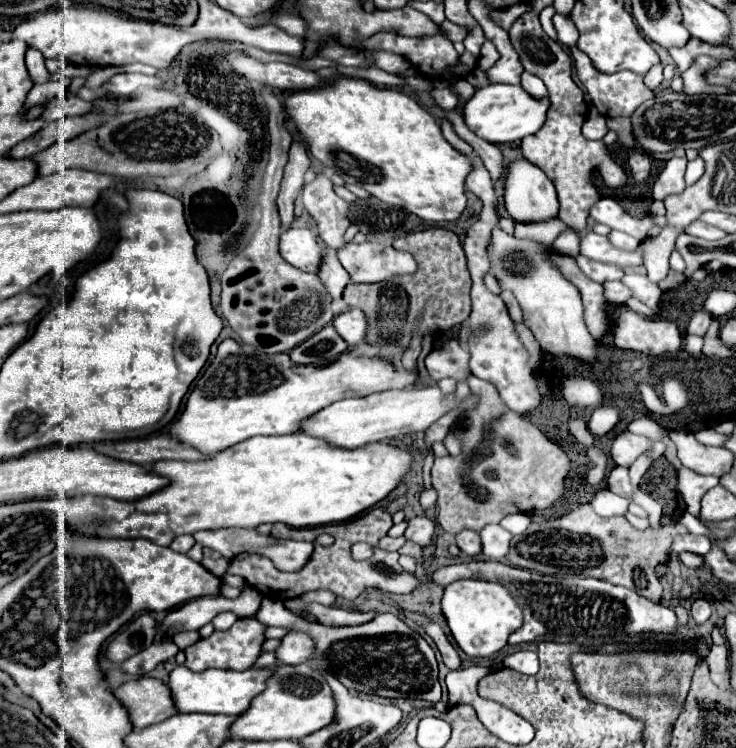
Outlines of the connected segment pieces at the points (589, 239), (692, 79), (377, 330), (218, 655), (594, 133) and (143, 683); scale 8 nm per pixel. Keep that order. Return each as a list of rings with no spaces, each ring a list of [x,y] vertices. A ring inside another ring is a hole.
[[[586,233],[582,237],[580,243],[580,253],[590,257],[590,259],[602,259],[602,261],[610,261],[610,263],[620,263],[624,265],[642,265],[642,247],[638,247],[636,251],[624,251],[614,247],[608,237],[604,235],[596,235],[596,233]]]
[[[700,57],[694,61],[694,65],[690,69],[686,69],[682,73],[684,79],[684,93],[686,95],[696,95],[696,93],[716,93],[716,87],[708,87],[704,75],[700,75],[700,71],[704,71],[704,67],[712,67],[712,63],[716,63],[716,59],[708,59],[708,57]]]
[[[430,227],[424,231],[408,233],[394,241],[396,249],[408,251],[418,261],[418,271],[412,275],[392,277],[380,283],[350,283],[344,289],[344,301],[350,307],[360,307],[368,315],[368,335],[370,345],[380,347],[380,357],[392,359],[398,351],[406,349],[410,343],[410,331],[420,319],[420,333],[448,331],[452,325],[468,319],[470,303],[470,285],[464,249],[456,233],[444,227]],[[382,339],[382,341],[374,341]]]
[[[256,617],[236,619],[236,623],[228,631],[214,631],[210,637],[200,639],[194,645],[190,645],[184,651],[186,653],[184,665],[190,671],[204,671],[204,669],[210,669],[210,667],[236,669],[236,671],[250,669],[256,663],[256,659],[260,657],[260,653],[262,653],[262,643],[266,641],[264,633],[266,633],[266,625],[260,623]]]
[[[589,105],[588,119],[586,119],[584,127],[582,127],[582,133],[588,139],[602,139],[608,133],[606,119],[598,113],[598,110],[593,105]]]
[[[142,677],[138,681],[128,681],[122,687],[114,689],[114,695],[128,709],[134,729],[162,723],[178,713],[172,701],[170,687],[160,679]]]

